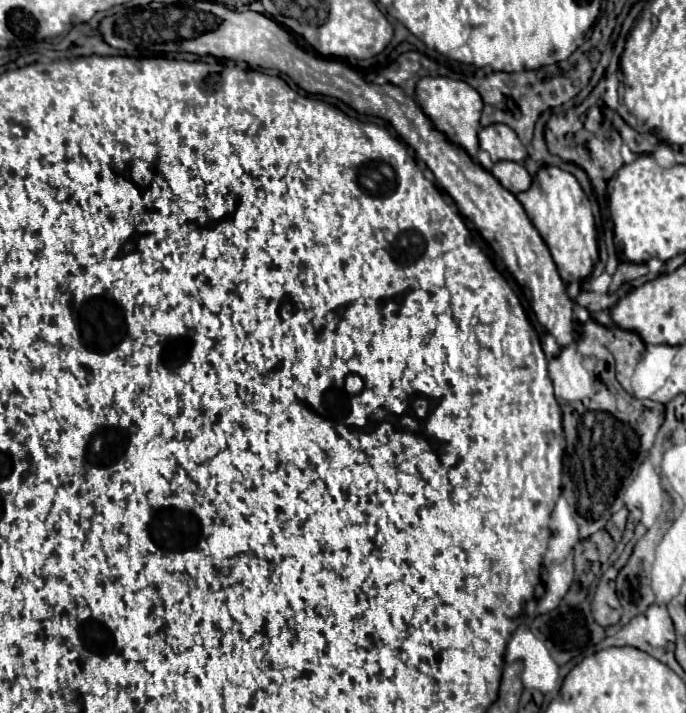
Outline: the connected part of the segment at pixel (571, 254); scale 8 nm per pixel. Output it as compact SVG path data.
M542 166L532 178L532 186L520 192L516 198L550 248L562 280L566 284L584 282L590 276L594 262L598 260L598 244L590 200L584 194L580 182L570 172L560 170L558 166Z

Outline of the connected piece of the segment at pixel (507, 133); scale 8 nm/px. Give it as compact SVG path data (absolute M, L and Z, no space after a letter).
M504 124L484 126L478 132L478 140L480 140L480 148L490 154L492 162L498 162L498 160L522 162L526 156L524 144L518 140L516 132L510 126L504 126Z

